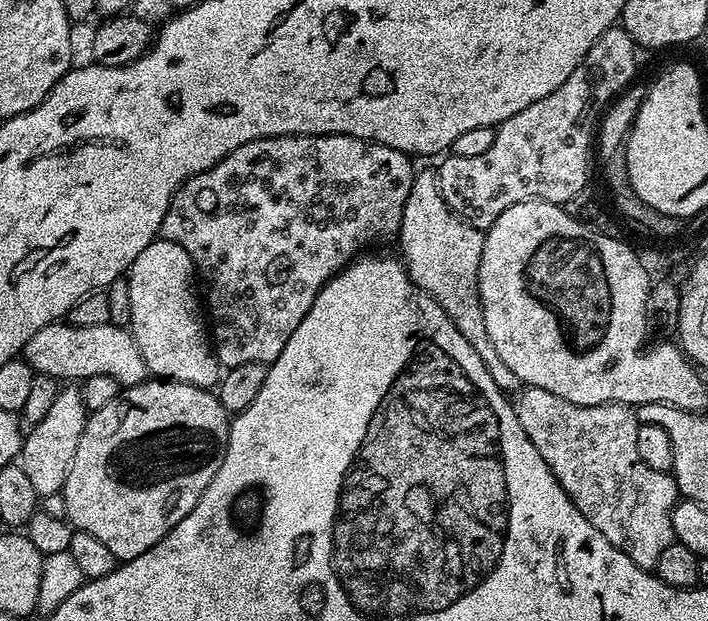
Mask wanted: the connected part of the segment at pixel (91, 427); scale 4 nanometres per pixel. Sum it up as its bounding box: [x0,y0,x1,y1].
[63,378,230,561]

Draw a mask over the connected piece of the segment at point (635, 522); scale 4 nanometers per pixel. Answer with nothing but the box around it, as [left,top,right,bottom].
[515,387,678,569]

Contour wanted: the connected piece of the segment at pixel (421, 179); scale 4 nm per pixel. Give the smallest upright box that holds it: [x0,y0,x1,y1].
[398,167,521,394]

